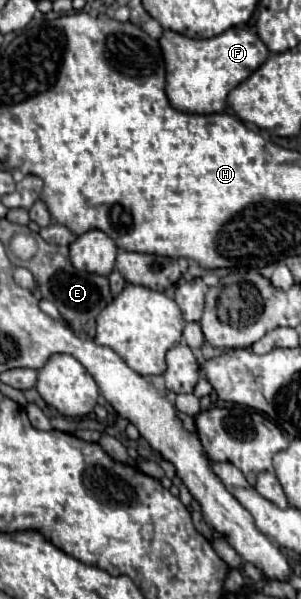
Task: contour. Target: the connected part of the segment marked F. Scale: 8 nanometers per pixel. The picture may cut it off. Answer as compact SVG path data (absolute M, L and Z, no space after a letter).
M246 26L231 27L223 35L211 39L187 39L175 31L163 31L159 43L167 69L165 93L171 105L179 111L199 115L223 113L229 91L243 83L269 57L265 43Z

